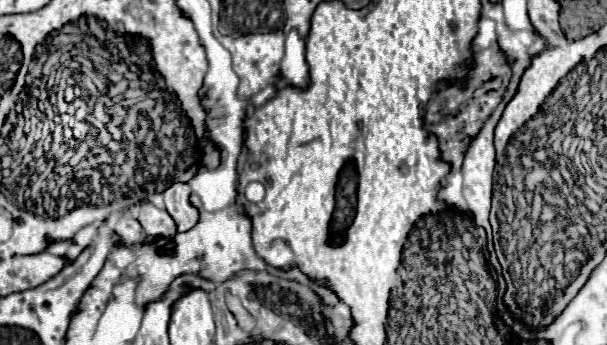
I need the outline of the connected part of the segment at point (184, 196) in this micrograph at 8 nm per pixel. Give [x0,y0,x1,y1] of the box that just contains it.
[163,183,199,233]

